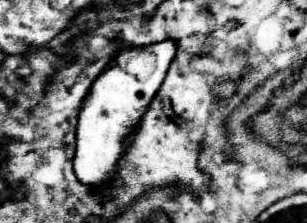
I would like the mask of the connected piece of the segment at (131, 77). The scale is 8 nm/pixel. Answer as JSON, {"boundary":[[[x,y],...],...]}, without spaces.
{"boundary":[[[164,41],[144,49],[122,49],[118,57],[106,67],[106,73],[94,81],[88,99],[82,103],[76,131],[74,173],[82,185],[90,187],[92,191],[114,185],[118,161],[128,151],[126,139],[140,127],[150,101],[164,81],[174,53],[174,41]]]}

